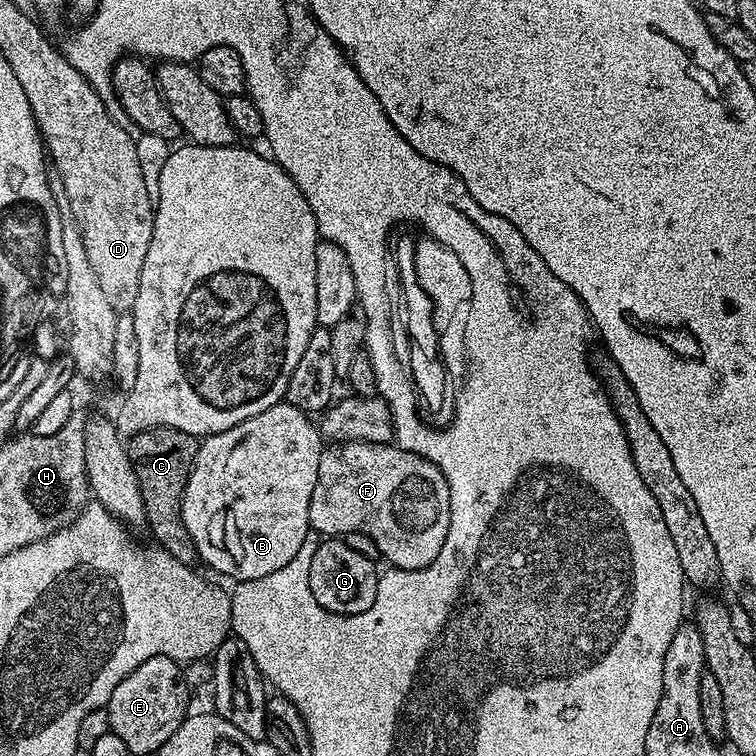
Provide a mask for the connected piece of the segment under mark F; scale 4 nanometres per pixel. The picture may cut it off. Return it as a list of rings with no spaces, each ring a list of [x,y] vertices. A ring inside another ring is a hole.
[[[354,442],[349,444],[337,444],[325,447],[322,458],[318,462],[318,482],[314,482],[314,498],[310,498],[310,528],[311,531],[319,532],[324,538],[343,538],[351,532],[370,534],[374,538],[374,546],[378,546],[381,557],[393,568],[402,570],[418,570],[430,566],[434,558],[438,558],[438,550],[442,550],[442,542],[446,542],[446,534],[450,530],[450,486],[446,486],[446,478],[442,470],[434,462],[422,458],[413,452],[407,452],[390,444],[367,444],[366,442]]]

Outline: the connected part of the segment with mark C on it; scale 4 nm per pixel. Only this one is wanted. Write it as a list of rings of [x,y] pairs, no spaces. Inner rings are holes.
[[[148,428],[131,437],[127,446],[134,474],[138,474],[138,490],[142,490],[147,531],[152,531],[152,536],[156,539],[153,541],[175,560],[189,566],[195,565],[200,560],[200,555],[194,546],[194,538],[190,538],[182,522],[182,494],[186,490],[192,463],[200,449],[200,440],[182,430]]]

